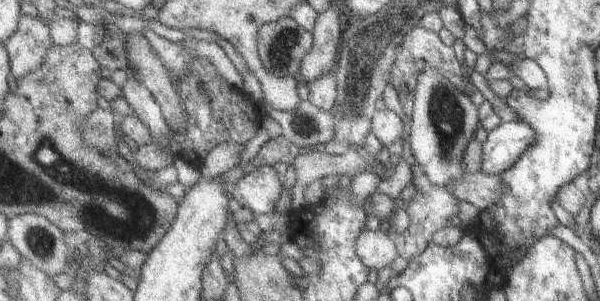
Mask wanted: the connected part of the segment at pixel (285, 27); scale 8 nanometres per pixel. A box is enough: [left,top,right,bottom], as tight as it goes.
[257,17,314,78]

